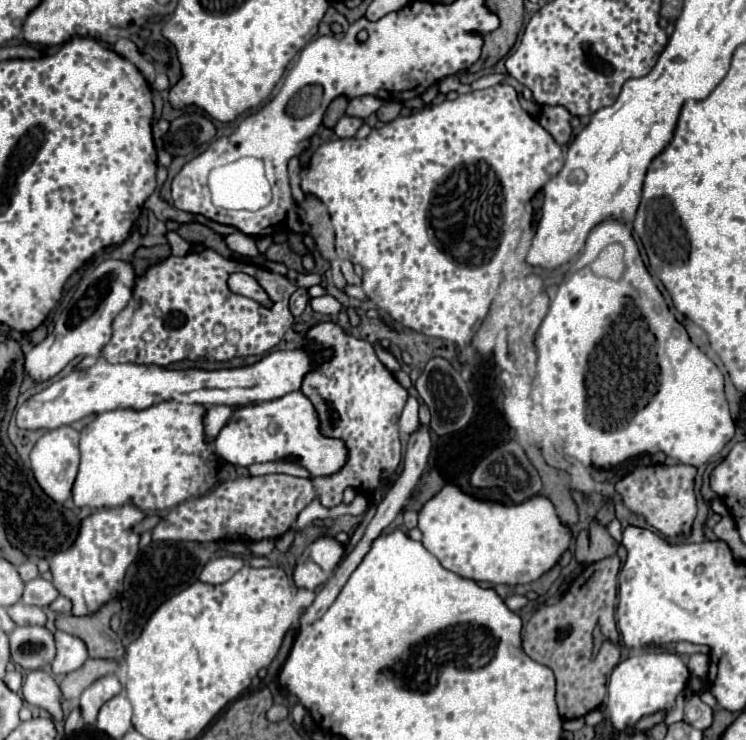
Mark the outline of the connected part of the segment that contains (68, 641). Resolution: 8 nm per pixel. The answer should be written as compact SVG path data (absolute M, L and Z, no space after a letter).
M57 630L55 632L55 642L57 642L57 656L53 660L53 674L69 674L73 670L77 670L79 666L83 666L83 662L87 660L87 648L83 644L83 640Z

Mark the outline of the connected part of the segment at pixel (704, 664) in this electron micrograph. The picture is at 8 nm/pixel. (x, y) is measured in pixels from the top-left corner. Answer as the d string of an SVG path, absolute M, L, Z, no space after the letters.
M691 654L687 666L689 666L689 672L691 672L693 676L699 676L699 678L701 678L701 676L707 676L709 658L707 658L705 654Z

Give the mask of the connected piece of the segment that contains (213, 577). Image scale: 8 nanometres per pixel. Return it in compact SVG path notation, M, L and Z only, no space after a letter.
M221 556L221 558L213 558L205 564L199 580L207 582L207 584L223 584L227 582L241 566L243 566L243 558L239 556Z

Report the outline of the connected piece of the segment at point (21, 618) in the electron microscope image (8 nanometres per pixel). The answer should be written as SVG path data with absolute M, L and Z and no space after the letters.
M17 602L13 606L7 608L7 614L11 616L11 620L17 626L29 626L29 624L37 624L43 626L45 624L45 612L39 606L27 606L23 602Z

